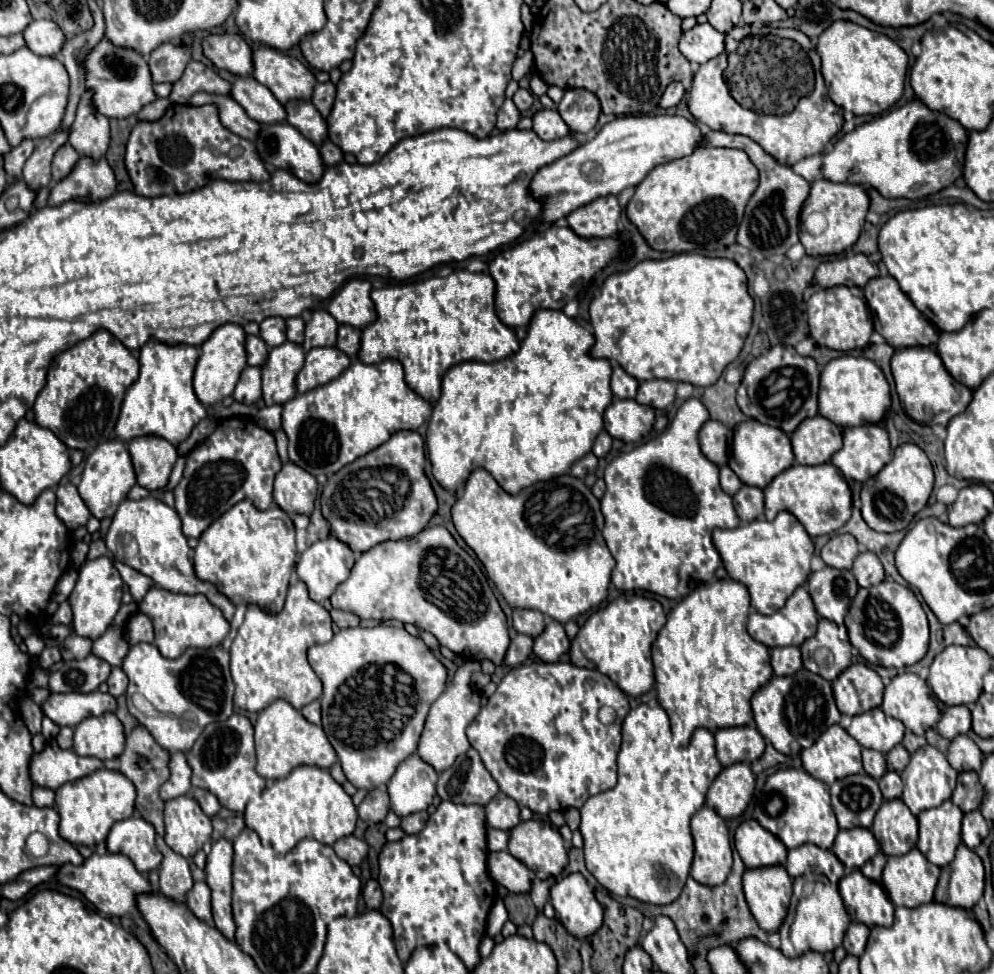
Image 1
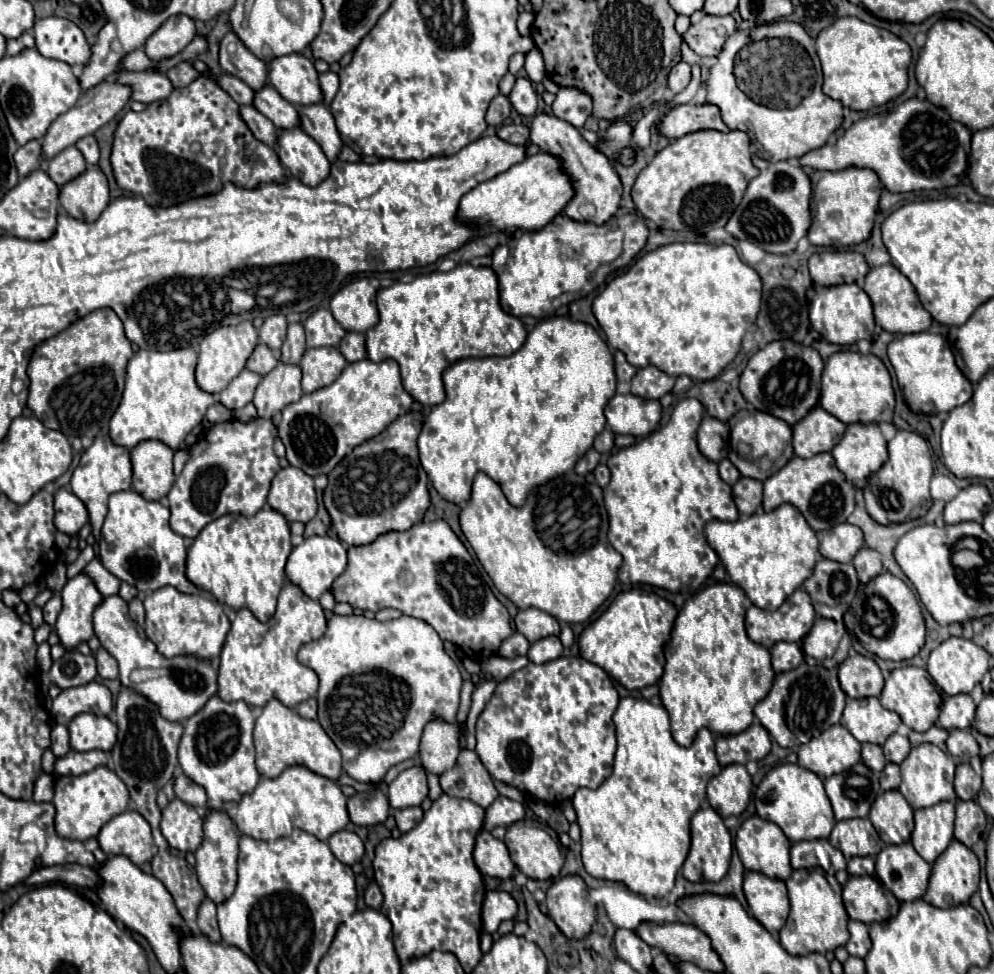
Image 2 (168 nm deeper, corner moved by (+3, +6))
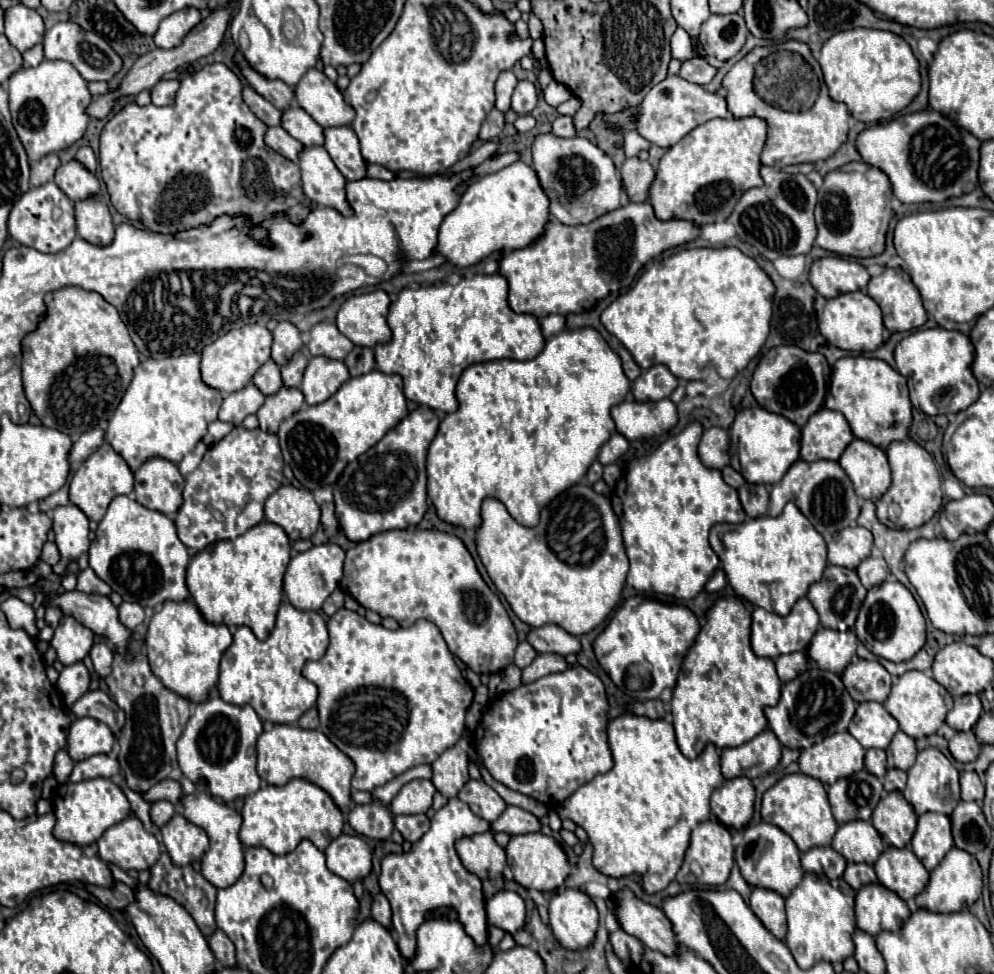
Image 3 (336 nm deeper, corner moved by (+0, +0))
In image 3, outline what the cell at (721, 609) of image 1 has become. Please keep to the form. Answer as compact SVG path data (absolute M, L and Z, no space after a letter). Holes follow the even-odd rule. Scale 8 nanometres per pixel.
M720 598L706 610L704 626L700 628L690 650L684 654L682 670L672 692L672 716L678 746L690 760L696 758L706 744L714 744L716 748L734 748L750 742L750 738L758 736L766 728L762 710L766 706L774 706L780 698L780 680L774 660L756 656L750 646L750 622L752 616L740 598Z

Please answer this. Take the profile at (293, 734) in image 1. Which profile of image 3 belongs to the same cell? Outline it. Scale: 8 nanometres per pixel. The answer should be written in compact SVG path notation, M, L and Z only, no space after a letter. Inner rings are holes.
M274 724L272 730L264 730L258 738L258 776L272 786L284 786L292 778L304 778L324 788L338 808L346 812L352 806L350 780L354 774L354 762L342 754L320 730L304 730L296 724Z

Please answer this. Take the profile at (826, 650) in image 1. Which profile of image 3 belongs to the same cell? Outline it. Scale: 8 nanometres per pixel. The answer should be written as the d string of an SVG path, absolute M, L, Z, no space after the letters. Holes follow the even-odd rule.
M821 627L808 646L808 656L822 670L840 674L856 654L856 644L858 638L851 630L841 632Z

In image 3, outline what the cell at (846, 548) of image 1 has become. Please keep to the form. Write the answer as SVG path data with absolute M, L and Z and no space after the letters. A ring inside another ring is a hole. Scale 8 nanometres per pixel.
M848 526L840 530L832 542L828 542L828 562L834 566L842 566L848 570L856 570L856 566L870 556L872 552L872 532L862 526Z

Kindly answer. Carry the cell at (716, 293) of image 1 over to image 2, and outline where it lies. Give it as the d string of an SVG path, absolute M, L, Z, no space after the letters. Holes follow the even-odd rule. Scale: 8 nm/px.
M675 242L675 244L667 244L667 246L661 246L653 252L647 252L645 256L641 256L627 272L615 276L607 286L605 290L593 300L593 314L599 322L599 326L603 328L603 332L607 334L607 338L611 340L611 346L621 350L627 360L631 360L631 364L635 364L637 368L643 368L643 366L657 366L659 370L667 372L669 376L689 376L693 380L713 380L719 376L719 372L733 362L733 358L737 356L737 352L741 350L741 340L745 336L745 332L751 328L751 324L757 320L757 314L759 314L759 308L761 308L761 278L759 274L749 266L745 264L739 254L735 252L733 246L727 246L727 244L721 244L721 246L713 246L713 244L695 244L695 242Z

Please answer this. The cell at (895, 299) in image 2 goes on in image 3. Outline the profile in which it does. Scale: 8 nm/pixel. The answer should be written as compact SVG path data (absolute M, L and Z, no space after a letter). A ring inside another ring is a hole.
M886 268L880 276L870 278L868 296L880 306L890 332L910 332L926 322L920 292L902 268Z

